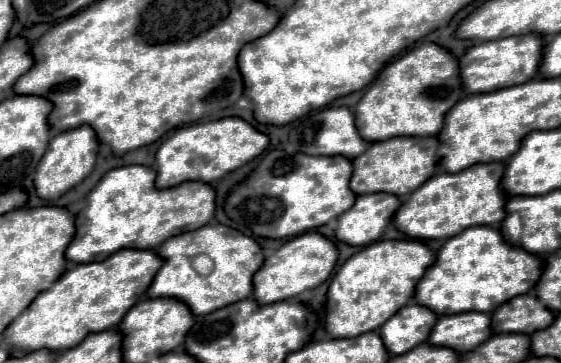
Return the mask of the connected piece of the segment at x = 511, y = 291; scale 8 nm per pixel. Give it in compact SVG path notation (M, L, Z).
M493 226L467 228L449 238L435 256L435 264L425 272L415 288L415 300L431 308L435 314L455 312L495 312L503 302L531 292L543 272L545 264L523 248L511 246L501 230Z

